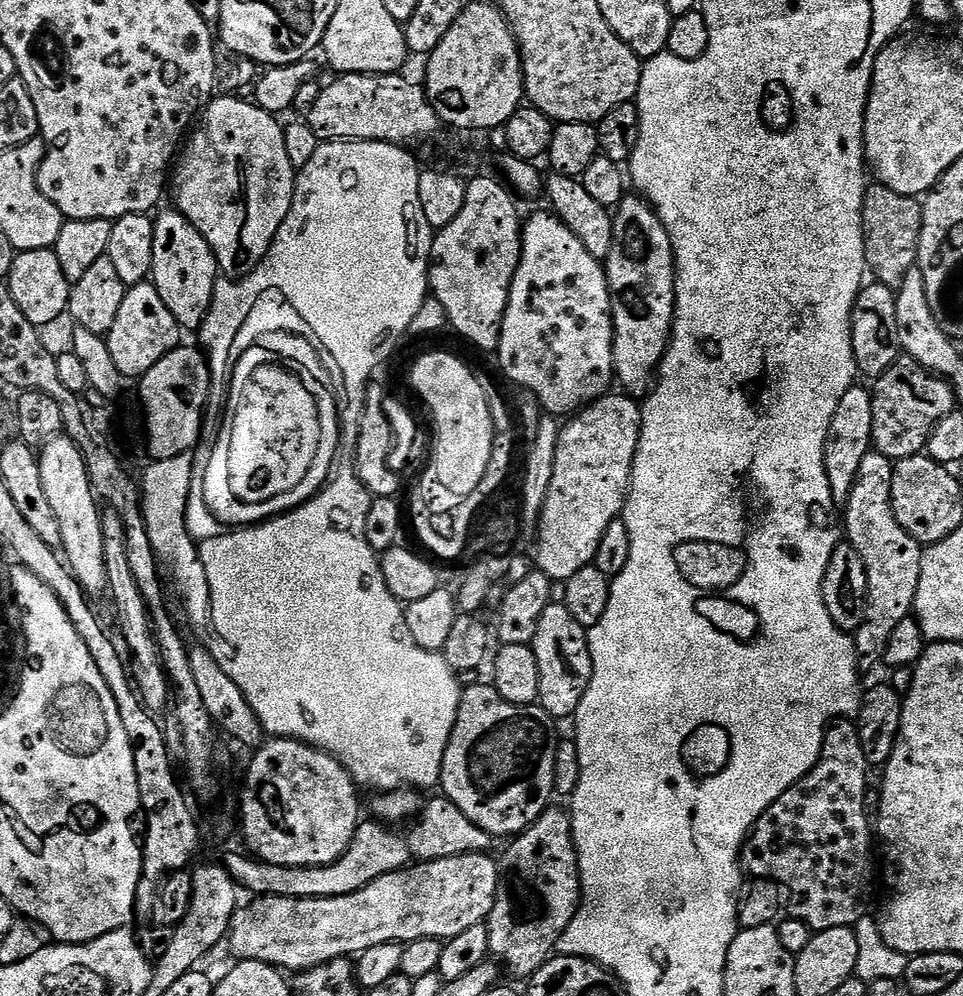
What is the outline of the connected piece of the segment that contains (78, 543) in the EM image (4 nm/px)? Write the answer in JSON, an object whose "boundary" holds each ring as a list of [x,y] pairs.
{"boundary":[[[61,434],[44,443],[38,455],[42,470],[42,490],[46,490],[46,499],[54,510],[54,518],[58,518],[63,559],[85,592],[103,593],[108,587],[108,579],[100,521],[102,508],[94,495],[91,482],[88,481],[88,464],[84,461],[84,454],[72,441],[71,435]]]}

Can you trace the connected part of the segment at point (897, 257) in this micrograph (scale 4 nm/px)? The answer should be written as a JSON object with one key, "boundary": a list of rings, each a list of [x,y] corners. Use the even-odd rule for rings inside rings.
{"boundary":[[[872,182],[864,190],[864,208],[860,211],[864,223],[864,262],[877,281],[895,290],[912,268],[917,267],[918,238],[924,209],[914,196],[898,194],[885,184]]]}

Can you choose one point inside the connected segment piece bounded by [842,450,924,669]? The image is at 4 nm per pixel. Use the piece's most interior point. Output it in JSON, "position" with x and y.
{"position":[894,560]}

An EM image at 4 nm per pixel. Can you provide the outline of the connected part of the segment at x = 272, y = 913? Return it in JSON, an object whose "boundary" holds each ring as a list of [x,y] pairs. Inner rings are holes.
{"boundary":[[[471,852],[462,854],[454,858],[442,858],[441,860],[425,860],[423,862],[413,863],[411,866],[405,866],[391,872],[382,874],[374,882],[370,882],[362,890],[358,890],[349,896],[335,896],[334,898],[286,898],[285,896],[256,896],[253,904],[248,909],[237,911],[232,919],[231,929],[226,937],[226,944],[232,947],[232,952],[236,955],[237,961],[257,960],[263,964],[271,964],[277,970],[287,970],[292,974],[299,974],[309,968],[317,968],[320,964],[325,964],[331,960],[342,960],[355,957],[357,954],[370,950],[370,946],[382,946],[386,942],[411,942],[413,940],[439,940],[447,942],[454,939],[462,930],[470,930],[470,926],[478,926],[485,923],[488,917],[492,915],[492,907],[496,905],[498,899],[498,888],[496,884],[501,883],[498,864],[495,859],[491,860],[491,855],[483,852]]]}

